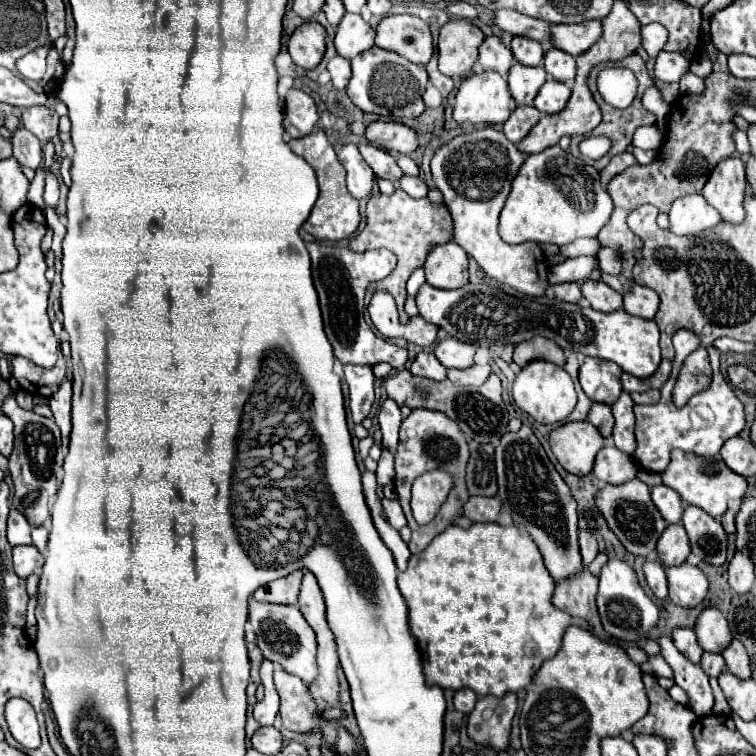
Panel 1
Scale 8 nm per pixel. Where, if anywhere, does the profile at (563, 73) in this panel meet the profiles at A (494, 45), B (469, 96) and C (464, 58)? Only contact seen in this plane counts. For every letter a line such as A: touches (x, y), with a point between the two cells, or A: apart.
A: apart
B: apart
C: apart

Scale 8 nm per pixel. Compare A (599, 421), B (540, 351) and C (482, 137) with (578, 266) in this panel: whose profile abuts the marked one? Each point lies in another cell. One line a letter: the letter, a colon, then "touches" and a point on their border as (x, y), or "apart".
A: apart
B: apart
C: touches (546, 275)

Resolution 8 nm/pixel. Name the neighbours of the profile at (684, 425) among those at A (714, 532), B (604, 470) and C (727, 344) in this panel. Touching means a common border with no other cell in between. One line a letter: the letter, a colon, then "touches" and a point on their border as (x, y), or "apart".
A: apart
B: touches (635, 463)
C: touches (717, 348)

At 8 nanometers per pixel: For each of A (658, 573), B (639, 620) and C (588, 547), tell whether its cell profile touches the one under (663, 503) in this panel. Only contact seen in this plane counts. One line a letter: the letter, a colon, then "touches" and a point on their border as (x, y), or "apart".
A: apart
B: apart
C: apart

